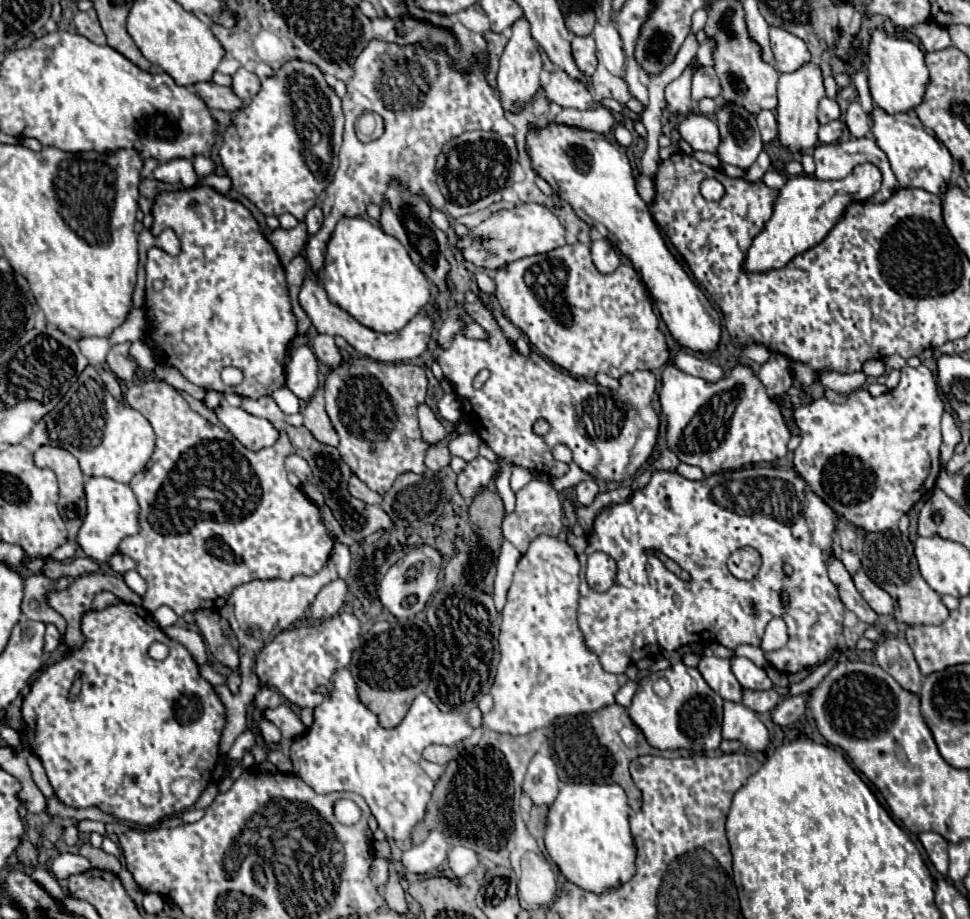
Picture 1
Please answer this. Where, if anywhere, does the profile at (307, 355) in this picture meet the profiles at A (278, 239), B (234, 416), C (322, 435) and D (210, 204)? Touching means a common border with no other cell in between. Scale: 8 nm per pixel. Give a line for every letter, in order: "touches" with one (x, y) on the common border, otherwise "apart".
A: apart
B: apart
C: touches (312, 395)
D: touches (285, 374)

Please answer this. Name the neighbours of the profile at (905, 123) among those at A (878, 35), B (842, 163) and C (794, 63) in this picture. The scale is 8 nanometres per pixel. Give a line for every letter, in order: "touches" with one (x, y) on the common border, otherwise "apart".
A: touches (891, 113)
B: touches (887, 159)
C: apart

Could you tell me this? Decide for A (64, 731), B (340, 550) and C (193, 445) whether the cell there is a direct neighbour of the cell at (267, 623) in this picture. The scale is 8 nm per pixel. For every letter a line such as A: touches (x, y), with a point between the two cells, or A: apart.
A: touches (224, 718)
B: touches (335, 567)
C: touches (278, 577)

